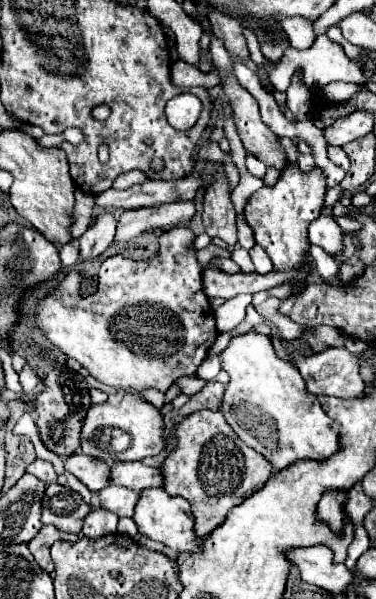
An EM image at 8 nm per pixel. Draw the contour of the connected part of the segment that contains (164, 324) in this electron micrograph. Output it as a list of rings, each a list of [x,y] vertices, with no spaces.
[[[174,227],[160,237],[160,257],[150,261],[134,261],[122,255],[114,255],[102,261],[98,291],[84,297],[80,289],[70,291],[70,273],[40,299],[36,307],[38,329],[68,357],[76,359],[90,371],[100,383],[116,389],[148,389],[156,387],[168,391],[168,387],[182,375],[194,375],[198,365],[206,359],[208,349],[216,341],[216,323],[202,291],[200,265],[196,253],[188,251],[196,235],[188,227]]]

